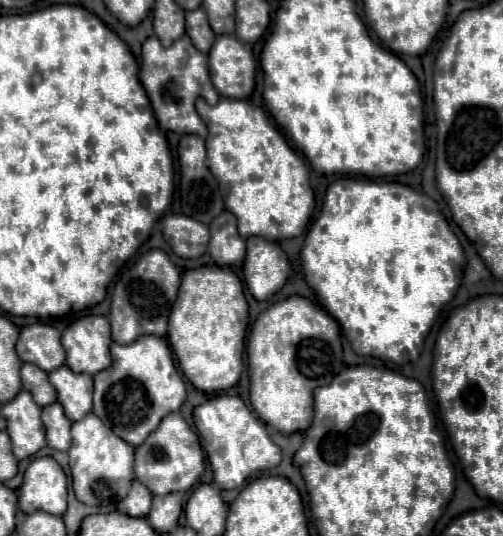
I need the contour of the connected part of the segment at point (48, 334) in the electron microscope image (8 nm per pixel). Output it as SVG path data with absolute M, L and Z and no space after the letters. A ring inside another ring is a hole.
M45 323L27 325L21 329L17 341L17 355L21 361L35 363L47 373L65 363L65 349L61 345L61 333Z

